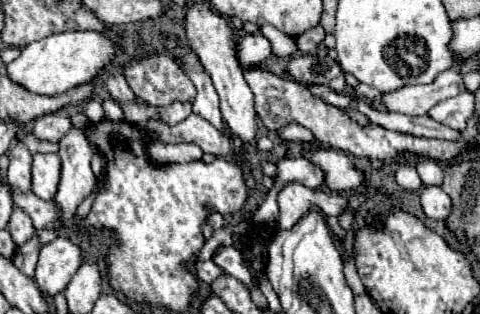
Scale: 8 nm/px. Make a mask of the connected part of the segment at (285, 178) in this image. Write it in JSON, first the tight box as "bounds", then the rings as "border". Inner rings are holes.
{"bounds":[275,156,323,190],"border":[[[295,156],[295,158],[283,158],[277,162],[277,178],[275,178],[275,188],[281,190],[283,186],[297,182],[303,184],[311,190],[319,188],[323,184],[323,176],[321,176],[321,168],[317,168],[315,164],[311,164],[309,160],[305,160],[303,156]]]}

